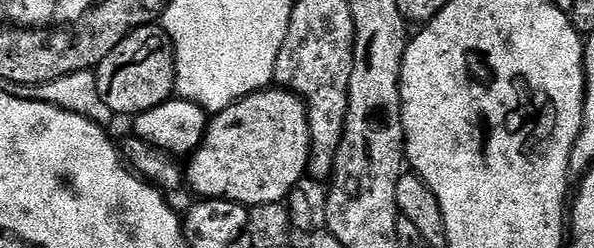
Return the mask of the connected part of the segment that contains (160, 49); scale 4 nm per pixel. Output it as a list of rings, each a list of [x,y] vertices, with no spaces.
[[[159,25],[139,27],[101,61],[95,71],[95,84],[108,112],[134,117],[161,105],[175,95],[175,46],[170,34]]]

